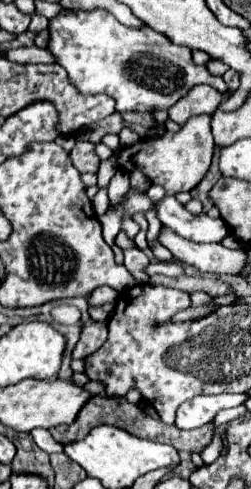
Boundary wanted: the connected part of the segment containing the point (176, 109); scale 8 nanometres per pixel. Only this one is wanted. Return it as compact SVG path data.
M194 87L192 91L188 91L188 95L184 95L184 99L180 99L180 103L170 107L170 119L178 125L184 125L190 117L194 115L212 115L216 111L216 107L220 105L222 95L214 89L214 87Z

